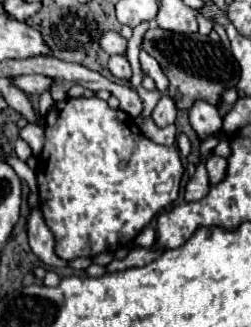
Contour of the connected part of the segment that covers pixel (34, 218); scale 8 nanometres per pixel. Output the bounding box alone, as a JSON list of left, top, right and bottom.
[27,209,67,267]

